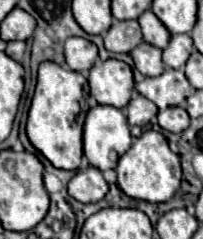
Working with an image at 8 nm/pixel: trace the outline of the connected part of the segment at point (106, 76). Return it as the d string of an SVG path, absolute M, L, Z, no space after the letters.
M108 59L104 63L96 63L88 75L90 95L100 105L126 107L130 101L130 93L134 87L132 69L124 61Z

